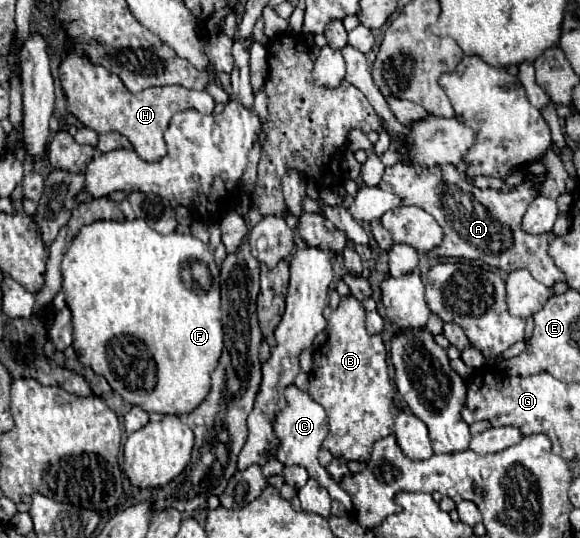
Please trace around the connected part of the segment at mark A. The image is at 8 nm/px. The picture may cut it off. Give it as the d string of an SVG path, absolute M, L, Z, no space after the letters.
M346 45L342 49L344 61L346 61L346 81L358 87L374 111L386 121L388 135L392 141L402 141L398 147L398 163L392 167L386 167L380 189L394 193L400 197L400 205L416 205L428 211L438 225L444 231L442 245L438 249L428 251L430 257L464 257L464 259L480 259L492 267L498 267L506 273L516 271L516 269L528 269L532 277L548 287L552 287L556 281L562 279L562 271L554 265L554 259L548 255L548 245L552 241L552 233L542 233L542 235L530 235L522 231L520 221L522 215L534 197L540 195L540 185L536 183L534 175L526 175L524 181L512 189L506 191L496 191L496 189L478 189L472 185L454 165L436 165L436 167L422 167L414 165L408 159L408 149L412 145L410 133L412 129L408 125L402 125L394 113L390 111L386 99L378 91L378 87L372 81L370 75L370 65L358 49Z

